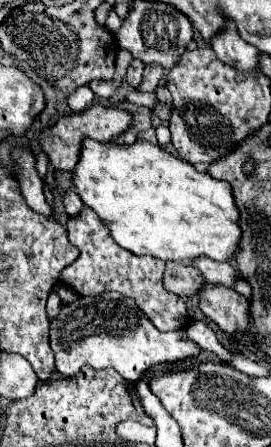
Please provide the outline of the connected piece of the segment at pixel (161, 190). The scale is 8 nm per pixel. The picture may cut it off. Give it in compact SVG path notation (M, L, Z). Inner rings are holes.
M84 140L80 160L74 170L74 184L82 202L92 208L104 224L108 224L114 242L138 256L152 254L164 262L190 262L192 258L206 256L216 262L228 262L240 250L240 212L234 204L230 184L198 172L192 164L168 154L158 144L136 140L130 146L120 146L116 142Z

